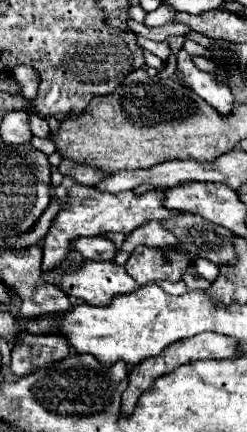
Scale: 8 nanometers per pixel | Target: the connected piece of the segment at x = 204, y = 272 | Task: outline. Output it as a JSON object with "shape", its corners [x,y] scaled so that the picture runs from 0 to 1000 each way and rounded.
{"shape":[[[789,602],[789,630],[806,630],[830,648],[846,648],[846,653],[862,653],[862,644],[879,644],[879,634],[887,634],[887,616],[879,611],[862,611],[862,606],[846,606],[846,602]]]}

